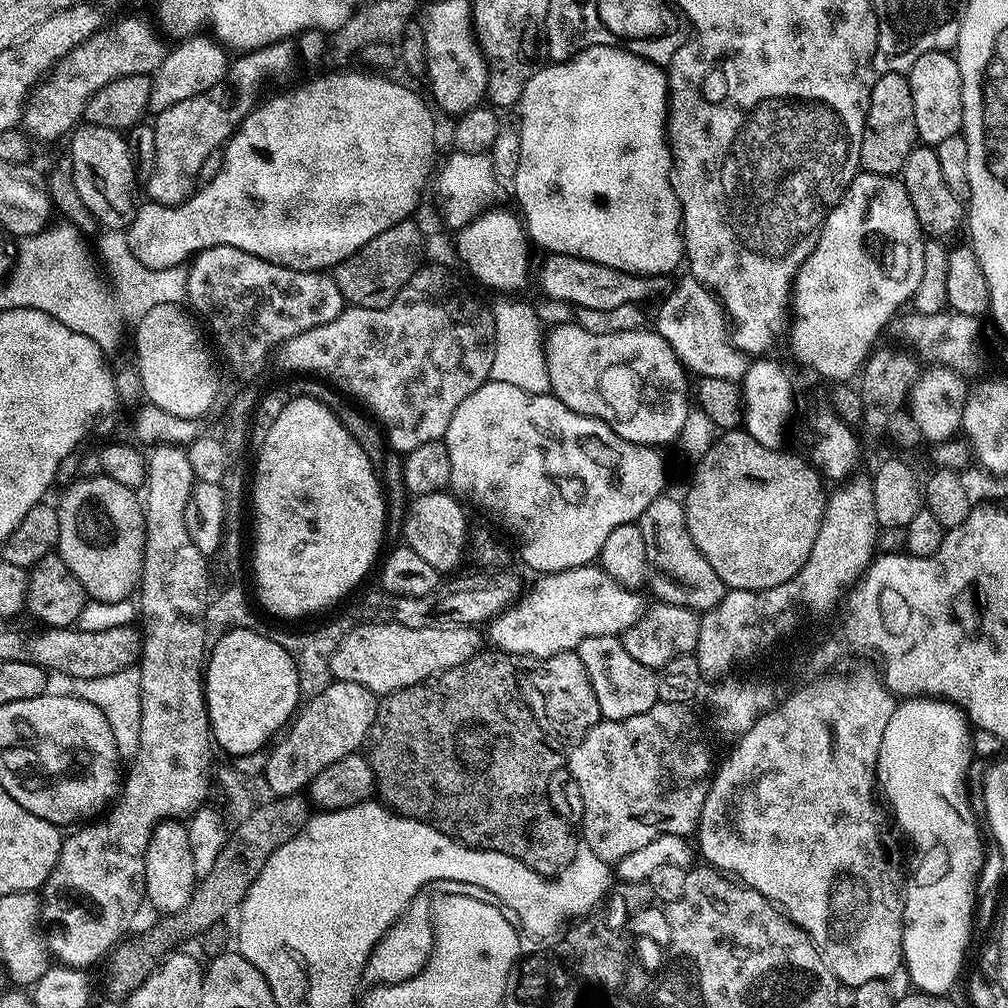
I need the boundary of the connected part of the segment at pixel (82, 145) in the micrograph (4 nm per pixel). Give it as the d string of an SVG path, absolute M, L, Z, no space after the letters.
M97 124L80 126L71 133L72 181L90 210L90 214L108 230L124 230L132 223L138 205L132 201L138 177L127 139L115 128L99 128Z

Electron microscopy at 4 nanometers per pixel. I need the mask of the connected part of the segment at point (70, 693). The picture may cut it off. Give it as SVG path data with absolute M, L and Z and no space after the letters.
M139 667L123 668L103 678L72 678L61 671L48 672L47 690L50 697L78 697L98 706L110 724L116 748L122 758L136 755L141 742L141 672Z

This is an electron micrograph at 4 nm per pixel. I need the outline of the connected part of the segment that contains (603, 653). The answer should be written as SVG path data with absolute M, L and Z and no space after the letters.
M620 636L586 638L575 651L578 658L582 658L582 666L586 666L586 672L590 674L590 684L594 686L603 719L634 718L634 714L646 714L646 710L650 710L650 706L659 701L657 673L651 668L642 666L642 662L637 662L626 650Z

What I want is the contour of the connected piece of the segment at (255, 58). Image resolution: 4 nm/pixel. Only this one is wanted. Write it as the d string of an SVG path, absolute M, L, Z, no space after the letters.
M280 40L277 44L237 55L229 63L222 82L210 86L210 90L202 94L194 94L194 98L186 98L186 102L170 106L170 110L158 113L154 120L157 157L153 172L146 177L148 196L153 200L153 205L175 206L189 200L197 191L206 154L223 149L248 113L257 107L256 95L268 72L274 76L287 70L292 60L292 46L292 40Z

